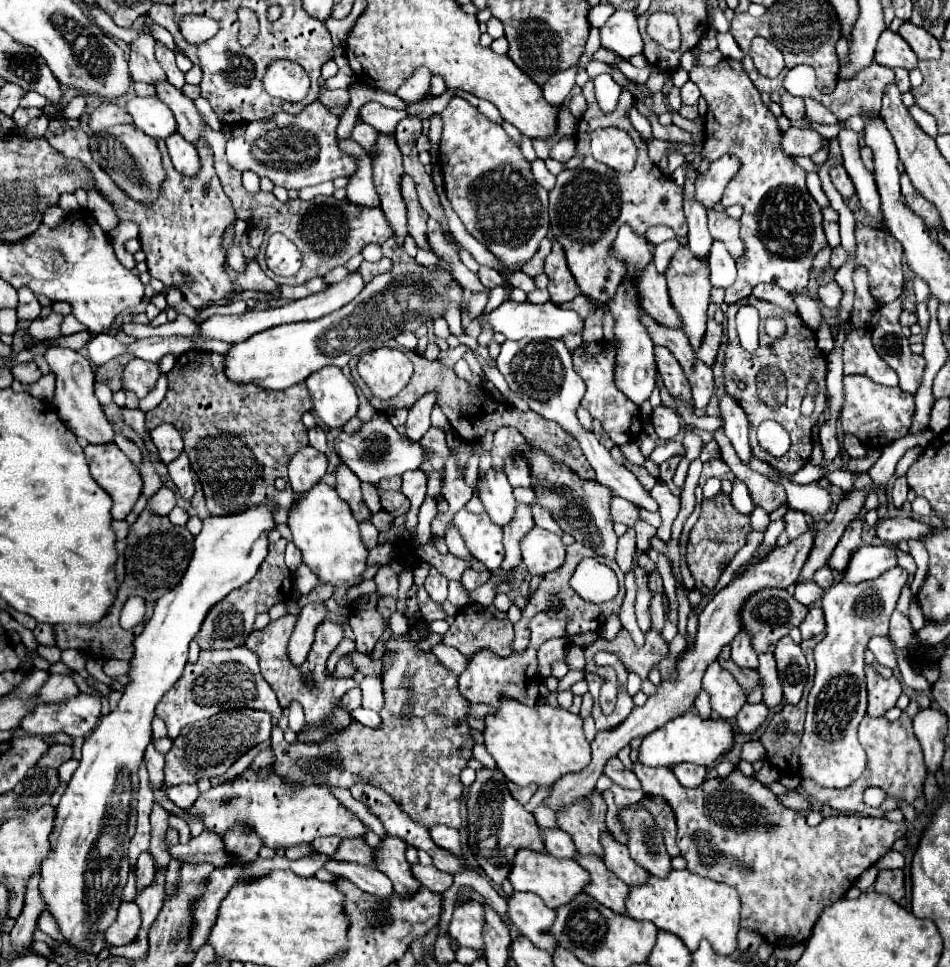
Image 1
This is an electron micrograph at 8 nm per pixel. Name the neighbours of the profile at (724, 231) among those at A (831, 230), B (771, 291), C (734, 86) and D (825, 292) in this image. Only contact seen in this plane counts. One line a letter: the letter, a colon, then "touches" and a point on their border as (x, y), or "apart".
A: apart
B: apart
C: touches (741, 239)
D: apart

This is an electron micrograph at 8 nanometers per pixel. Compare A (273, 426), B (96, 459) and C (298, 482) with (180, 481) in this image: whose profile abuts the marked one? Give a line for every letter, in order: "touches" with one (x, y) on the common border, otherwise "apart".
A: touches (188, 460)
B: apart
C: apart

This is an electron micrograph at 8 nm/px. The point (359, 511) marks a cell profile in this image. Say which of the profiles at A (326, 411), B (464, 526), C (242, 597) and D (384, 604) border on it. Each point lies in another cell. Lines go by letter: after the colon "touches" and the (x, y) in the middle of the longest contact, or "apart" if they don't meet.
A: apart
B: apart
C: apart
D: apart

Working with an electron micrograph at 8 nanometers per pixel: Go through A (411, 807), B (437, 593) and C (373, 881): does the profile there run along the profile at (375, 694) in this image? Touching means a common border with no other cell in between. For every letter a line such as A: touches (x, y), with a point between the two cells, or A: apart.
A: touches (383, 697)
B: apart
C: apart

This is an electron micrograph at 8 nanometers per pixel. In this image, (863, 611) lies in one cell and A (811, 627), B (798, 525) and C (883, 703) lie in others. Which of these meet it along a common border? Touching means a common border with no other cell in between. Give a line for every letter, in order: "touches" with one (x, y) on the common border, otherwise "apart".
A: touches (823, 619)
B: apart
C: touches (865, 689)

